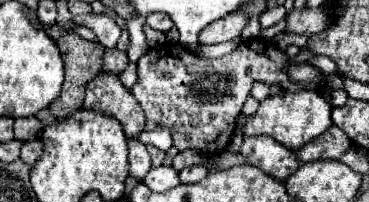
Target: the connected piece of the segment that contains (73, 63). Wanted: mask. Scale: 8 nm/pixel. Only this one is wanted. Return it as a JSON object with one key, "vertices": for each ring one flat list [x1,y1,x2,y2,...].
{"vertices":[[66,34,58,42,64,60,64,86,56,102,48,106,56,120,78,112,84,102,84,90,102,70,104,48,98,42,88,42,78,34]]}

